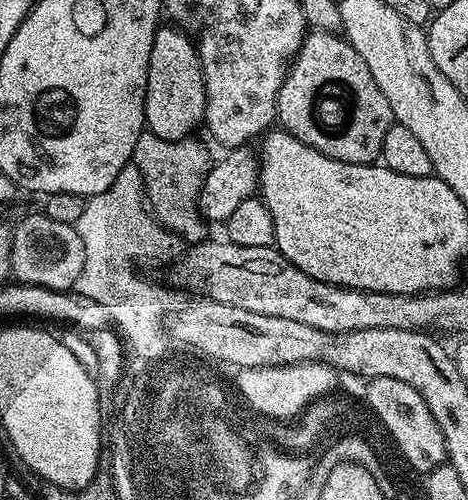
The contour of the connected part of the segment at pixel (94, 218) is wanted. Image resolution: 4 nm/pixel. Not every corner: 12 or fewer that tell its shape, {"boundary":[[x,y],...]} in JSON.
{"boundary":[[134,163],[87,198],[75,292],[112,309],[148,363],[172,293],[135,266],[182,241],[150,212]]}

